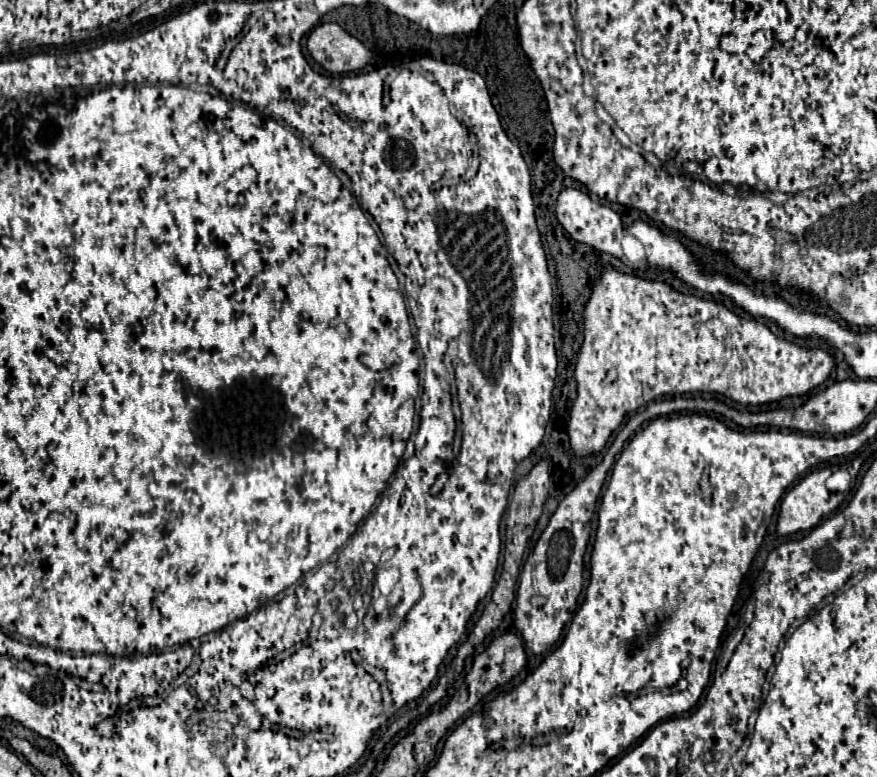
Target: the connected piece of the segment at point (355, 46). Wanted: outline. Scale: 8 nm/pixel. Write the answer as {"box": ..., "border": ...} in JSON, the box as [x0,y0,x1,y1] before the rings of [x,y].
{"box":[307,23,371,73],"border":[[[335,23],[315,27],[309,35],[307,49],[311,57],[331,73],[357,71],[371,59],[371,53],[365,49],[365,45]]]}

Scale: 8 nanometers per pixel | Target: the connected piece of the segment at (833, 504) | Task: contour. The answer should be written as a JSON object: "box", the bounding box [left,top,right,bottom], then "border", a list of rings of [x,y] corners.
{"box":[777,469,843,535],"border":[[[817,469],[803,477],[781,501],[777,531],[779,535],[789,535],[795,531],[813,529],[823,515],[833,513],[841,501],[843,493],[831,493],[825,485],[831,469]]]}

